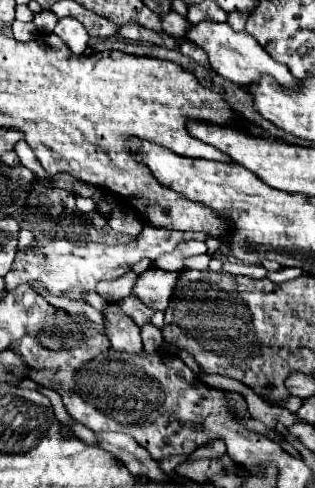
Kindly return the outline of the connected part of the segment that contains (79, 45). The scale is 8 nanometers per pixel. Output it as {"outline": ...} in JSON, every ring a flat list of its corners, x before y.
{"outline":[[64,17,58,21,54,33,68,45,68,49,74,55,82,55,88,47,88,33,84,29,84,25,80,25,80,21,76,21,74,17]]}

